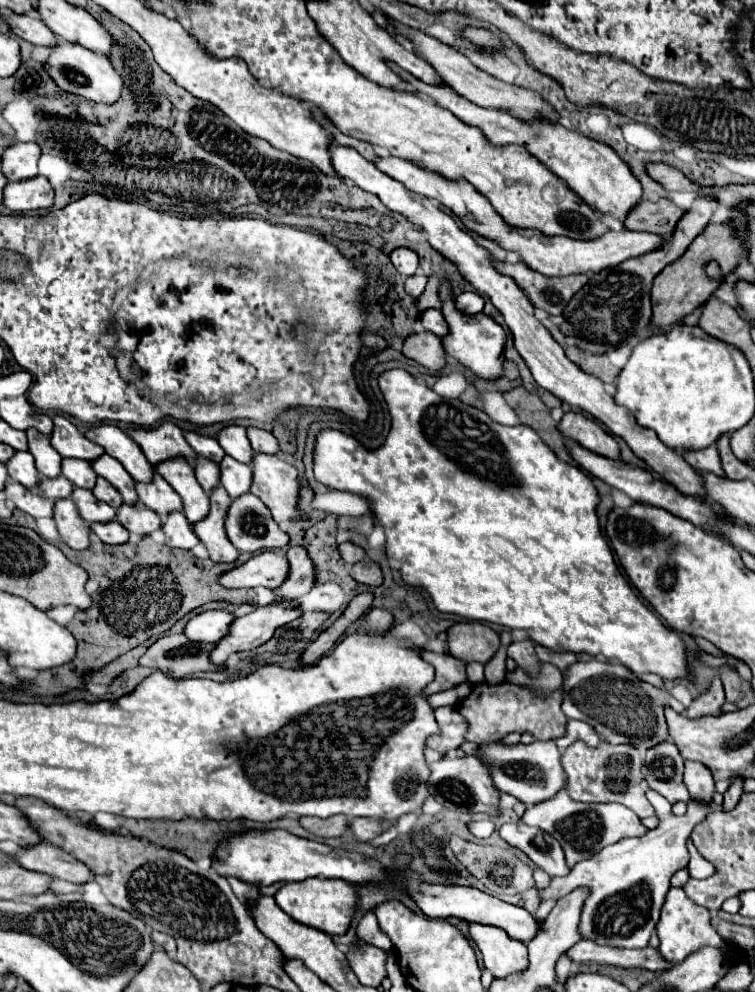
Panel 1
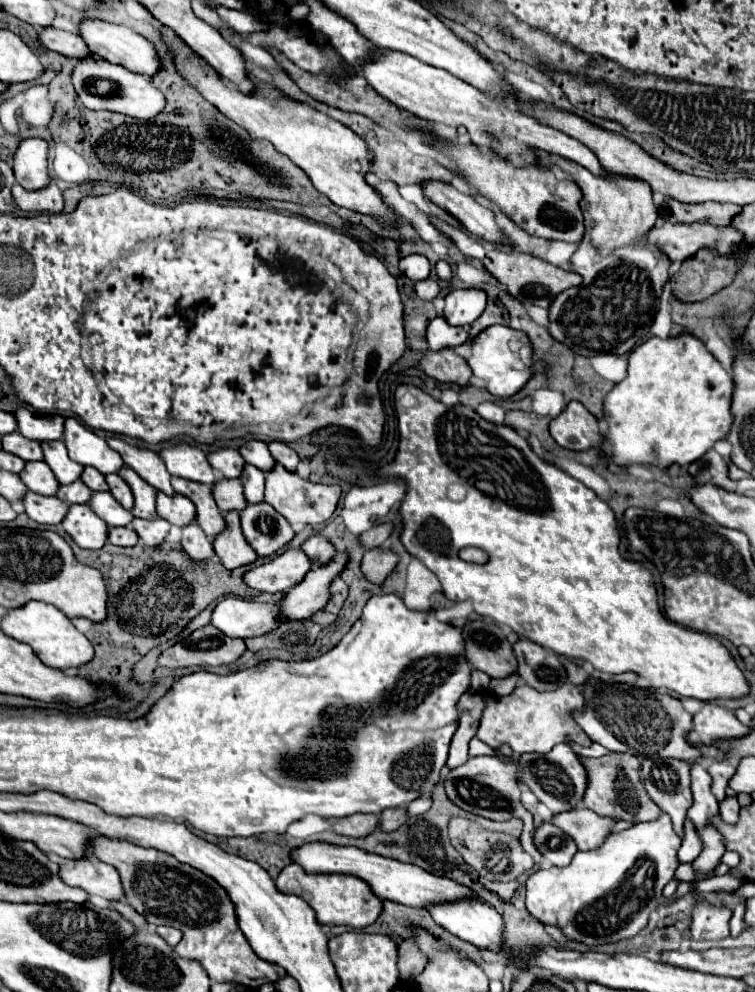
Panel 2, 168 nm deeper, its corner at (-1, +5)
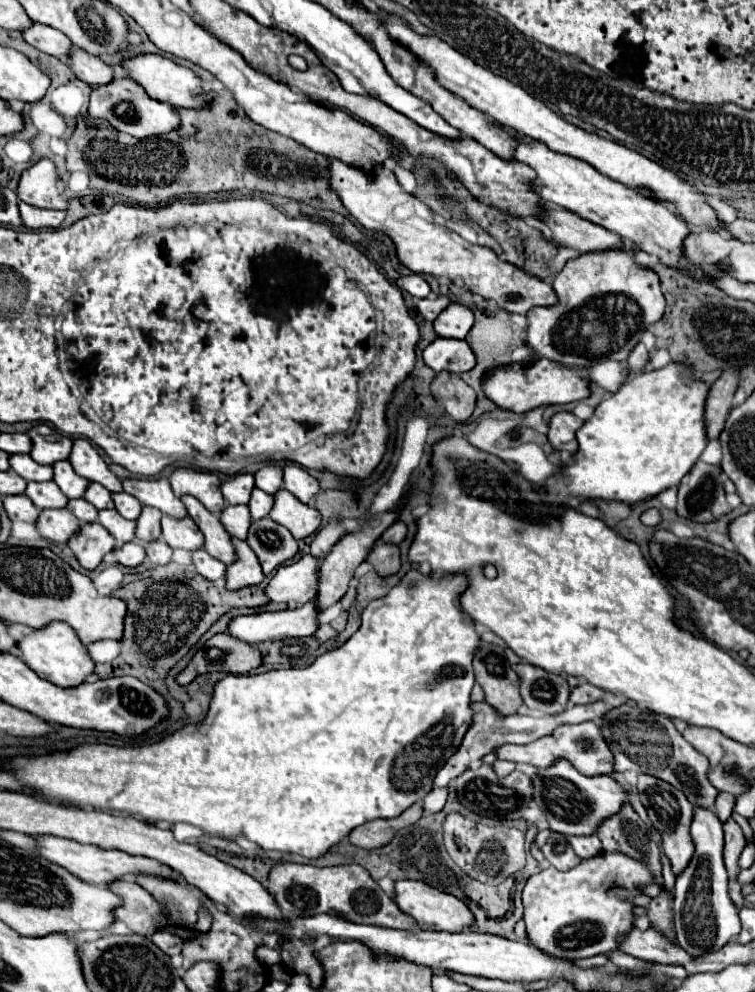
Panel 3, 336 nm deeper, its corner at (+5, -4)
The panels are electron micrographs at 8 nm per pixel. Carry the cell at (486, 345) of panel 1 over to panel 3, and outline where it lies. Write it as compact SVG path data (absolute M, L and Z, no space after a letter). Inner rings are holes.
M534 359L530 365L522 365L522 361L502 367L490 367L486 375L482 375L482 391L488 399L492 399L500 409L508 409L514 413L526 413L534 407L570 403L588 397L588 369L566 369L560 363L550 359Z

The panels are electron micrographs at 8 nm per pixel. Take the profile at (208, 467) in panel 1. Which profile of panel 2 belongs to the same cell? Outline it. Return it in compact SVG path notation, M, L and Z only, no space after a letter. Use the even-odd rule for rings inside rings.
M220 480L214 488L212 488L214 500L218 504L218 508L226 514L228 510L244 510L244 506L248 504L244 498L244 486L240 486L240 480Z

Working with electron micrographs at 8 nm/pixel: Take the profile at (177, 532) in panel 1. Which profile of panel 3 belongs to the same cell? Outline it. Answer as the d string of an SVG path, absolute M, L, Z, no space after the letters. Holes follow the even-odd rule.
M196 549L192 551L192 561L194 561L194 567L196 571L210 579L210 581L216 581L216 579L224 579L224 573L226 573L226 565L214 557L210 557L204 549Z

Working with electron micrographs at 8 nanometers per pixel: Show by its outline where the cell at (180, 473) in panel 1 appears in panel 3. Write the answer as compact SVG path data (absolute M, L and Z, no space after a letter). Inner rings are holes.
M182 495L180 497L182 503L186 505L188 515L194 519L194 523L198 525L198 529L204 535L204 549L220 559L222 563L232 563L236 559L234 555L234 547L230 543L230 535L226 535L226 529L222 527L218 515L210 513L196 497L192 495Z

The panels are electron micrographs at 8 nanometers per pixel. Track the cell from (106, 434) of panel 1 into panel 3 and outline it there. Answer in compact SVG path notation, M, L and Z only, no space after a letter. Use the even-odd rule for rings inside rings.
M160 477L160 479L124 479L122 481L124 491L134 495L142 505L150 505L160 509L162 513L170 515L170 517L184 517L186 515L186 507L182 505L182 501L172 493L172 487L168 483L168 479Z

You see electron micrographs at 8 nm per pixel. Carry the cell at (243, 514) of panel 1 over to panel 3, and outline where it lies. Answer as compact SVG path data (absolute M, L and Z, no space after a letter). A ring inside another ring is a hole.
M270 517L250 523L246 543L256 553L264 575L298 553L298 543L290 535L290 531L274 523Z

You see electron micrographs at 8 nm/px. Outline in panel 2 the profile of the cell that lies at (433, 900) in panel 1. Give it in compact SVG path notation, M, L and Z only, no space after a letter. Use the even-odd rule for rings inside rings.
M304 844L302 848L296 848L292 852L292 860L298 862L306 872L338 872L338 874L354 874L366 880L372 890L382 900L392 900L398 904L414 906L414 908L426 908L432 902L450 902L452 898L468 898L474 892L468 890L462 884L456 884L454 880L440 878L434 874L428 874L426 870L420 870L418 866L404 864L392 858L382 858L376 854L368 854L358 848L344 848L344 846L332 846L332 844Z

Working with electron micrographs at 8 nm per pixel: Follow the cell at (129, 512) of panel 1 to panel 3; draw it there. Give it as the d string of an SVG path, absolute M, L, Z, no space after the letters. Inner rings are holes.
M154 539L154 541L148 541L144 545L146 549L146 559L154 565L166 565L170 561L170 555L172 555L172 549L168 543L164 543L162 539Z

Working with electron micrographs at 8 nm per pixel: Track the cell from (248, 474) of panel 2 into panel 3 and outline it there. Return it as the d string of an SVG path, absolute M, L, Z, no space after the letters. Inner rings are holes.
M254 487L254 489L252 489L252 495L250 495L250 503L248 503L252 519L262 519L262 517L266 517L268 511L270 511L270 507L272 507L272 503L274 503L274 497L272 497L272 495L268 495L268 493L264 493L262 489Z

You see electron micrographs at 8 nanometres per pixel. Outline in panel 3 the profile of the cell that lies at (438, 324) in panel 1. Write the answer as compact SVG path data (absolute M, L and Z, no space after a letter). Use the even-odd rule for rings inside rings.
M436 337L424 351L422 351L424 363L438 371L450 371L450 373L464 373L470 371L470 367L474 367L476 359L474 353L470 349L470 345L466 341L458 341L458 339L444 339L444 337Z

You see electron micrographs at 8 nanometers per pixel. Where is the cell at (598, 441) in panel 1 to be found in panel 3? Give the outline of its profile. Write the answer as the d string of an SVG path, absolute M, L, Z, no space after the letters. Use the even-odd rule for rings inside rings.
M556 413L550 419L550 431L548 431L548 441L556 451L570 451L576 453L578 441L576 441L576 431L584 425L582 419L578 419L574 413Z

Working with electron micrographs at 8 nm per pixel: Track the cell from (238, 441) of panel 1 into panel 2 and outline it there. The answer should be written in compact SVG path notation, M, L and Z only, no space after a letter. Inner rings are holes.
M252 440L252 442L246 442L242 448L240 448L240 454L246 458L248 464L260 468L262 472L268 472L272 470L272 466L276 464L276 460L272 458L268 446L264 442L258 442L258 440Z

